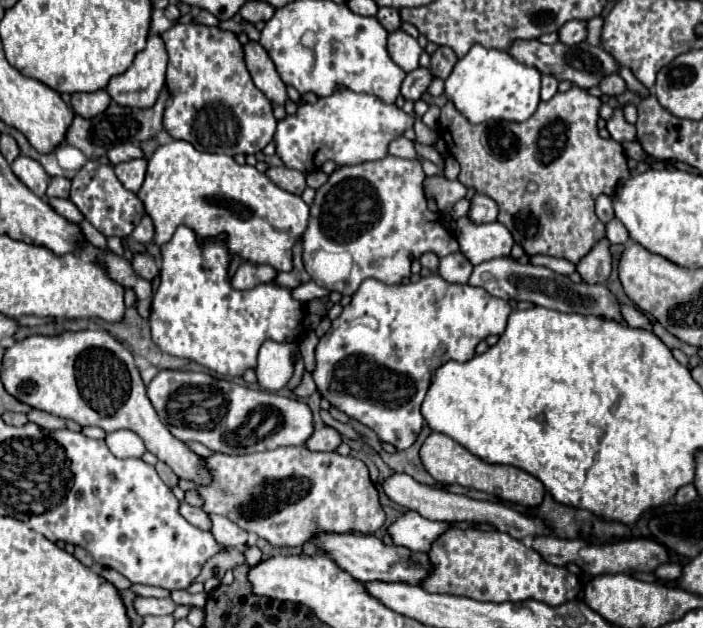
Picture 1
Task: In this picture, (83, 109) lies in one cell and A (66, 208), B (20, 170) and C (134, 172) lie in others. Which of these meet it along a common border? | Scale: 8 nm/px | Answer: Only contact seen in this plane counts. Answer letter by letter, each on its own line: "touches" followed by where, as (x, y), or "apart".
A: apart
B: apart
C: apart

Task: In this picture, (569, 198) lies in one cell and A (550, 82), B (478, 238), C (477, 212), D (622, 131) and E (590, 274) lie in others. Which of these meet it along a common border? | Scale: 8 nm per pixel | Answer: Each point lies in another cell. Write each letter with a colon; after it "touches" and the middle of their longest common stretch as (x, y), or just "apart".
A: touches (550, 97)
B: touches (507, 229)
C: touches (490, 198)
D: touches (615, 140)
E: touches (589, 250)

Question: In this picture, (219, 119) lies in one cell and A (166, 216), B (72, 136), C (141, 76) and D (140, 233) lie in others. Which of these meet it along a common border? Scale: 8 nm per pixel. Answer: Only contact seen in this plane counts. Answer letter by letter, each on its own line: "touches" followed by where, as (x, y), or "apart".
A: touches (202, 151)
B: touches (165, 108)
C: touches (167, 58)
D: apart

